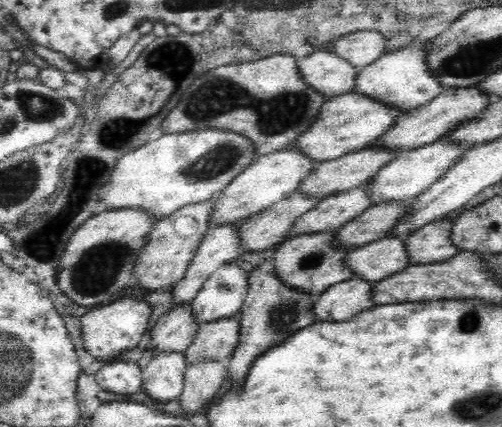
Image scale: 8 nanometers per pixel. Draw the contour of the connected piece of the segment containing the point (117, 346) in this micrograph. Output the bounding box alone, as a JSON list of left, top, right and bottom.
[79,296,151,361]

